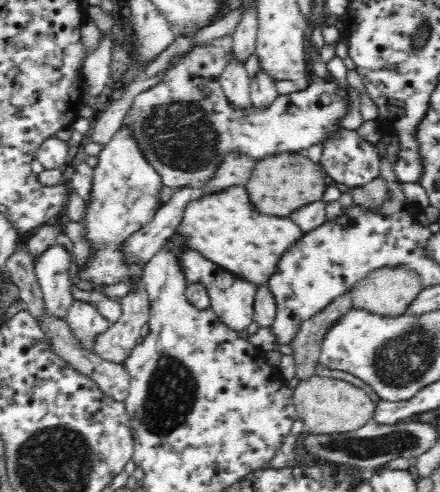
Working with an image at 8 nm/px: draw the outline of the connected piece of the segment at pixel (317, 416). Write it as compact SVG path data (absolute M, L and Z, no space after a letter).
M314 375L300 379L296 388L293 388L292 403L304 422L304 430L316 434L340 434L358 430L372 421L375 413L374 402L364 389L346 380L326 376Z

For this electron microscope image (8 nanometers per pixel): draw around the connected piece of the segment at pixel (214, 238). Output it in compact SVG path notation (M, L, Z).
M235 183L234 186L223 187L222 190L206 191L206 194L202 194L202 196L198 196L196 192L195 197L191 199L191 202L188 203L186 207L184 207L182 219L180 219L178 227L175 228L175 235L178 238L183 238L183 241L187 243L186 246L196 249L202 256L206 256L206 259L210 260L210 262L222 266L222 268L238 275L240 279L246 279L246 281L257 284L259 287L266 284L266 282L276 273L278 262L282 259L282 254L290 249L298 238L301 238L303 231L289 217L274 218L274 216L258 214L258 212L254 210L254 204L248 200L246 188L244 188L244 186L238 186L238 184L241 183Z

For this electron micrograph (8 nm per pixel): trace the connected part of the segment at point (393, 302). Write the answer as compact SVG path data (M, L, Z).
M376 270L351 290L352 308L364 309L379 317L404 315L410 302L418 296L419 292L422 292L419 280L410 270Z

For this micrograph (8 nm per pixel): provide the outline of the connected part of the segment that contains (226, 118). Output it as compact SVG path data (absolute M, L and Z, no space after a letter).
M223 44L194 47L165 72L156 86L138 94L124 117L123 126L127 123L136 126L137 141L141 143L145 157L161 174L164 186L176 190L184 187L195 191L204 190L228 156L246 156L259 160L282 152L298 153L313 144L322 143L340 128L339 120L346 112L346 91L344 87L338 89L335 78L326 79L314 75L310 83L304 83L298 91L278 95L268 106L256 106L251 102L244 107L234 106L228 102L219 81L226 68L226 52L227 48Z

